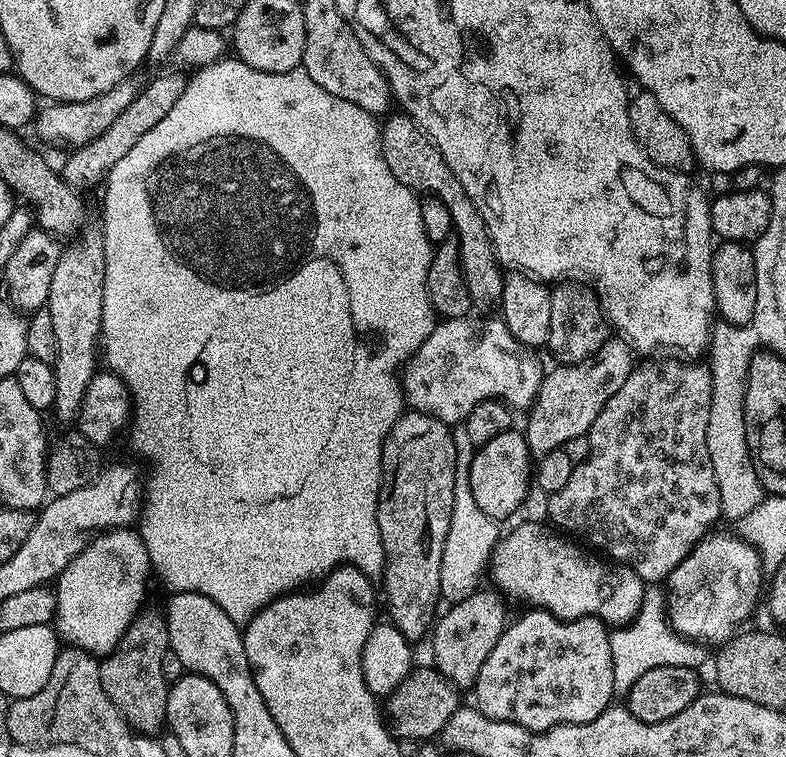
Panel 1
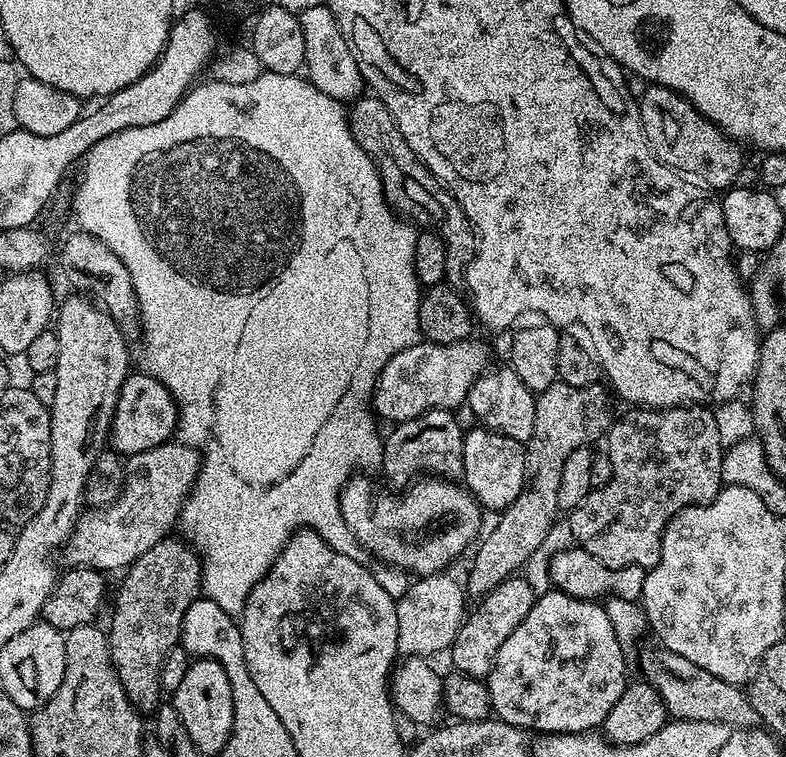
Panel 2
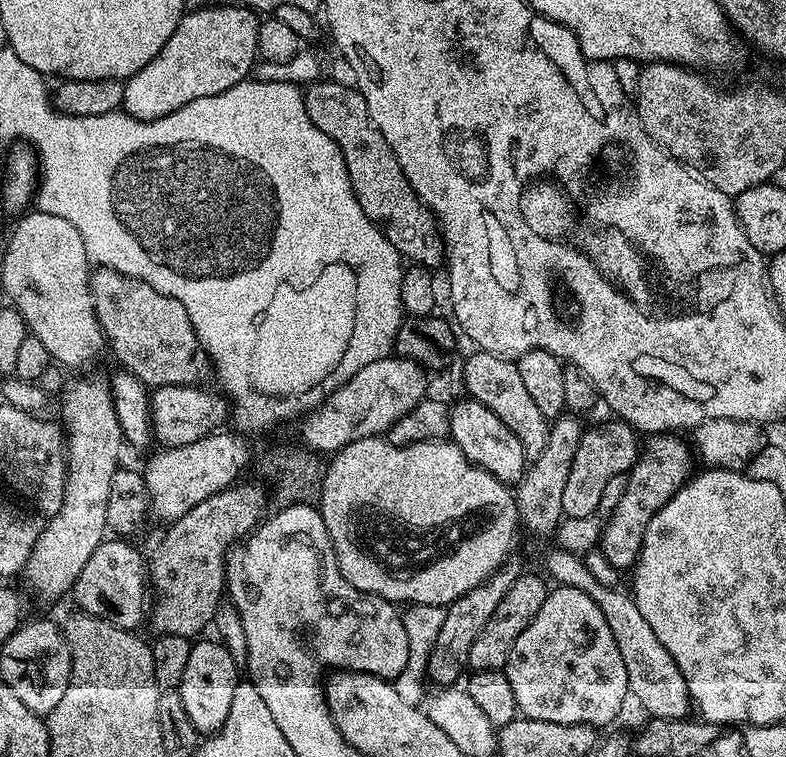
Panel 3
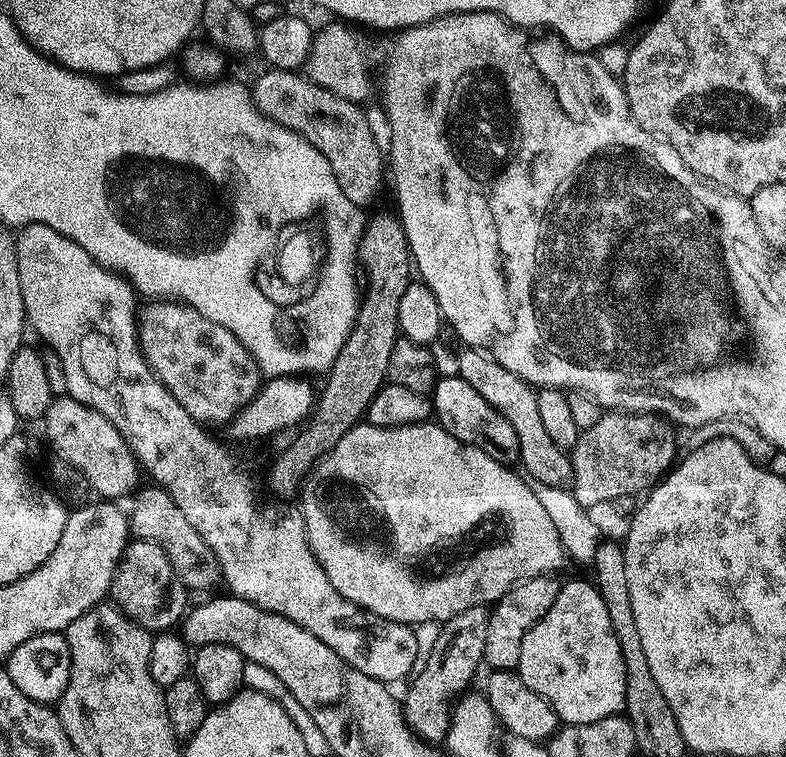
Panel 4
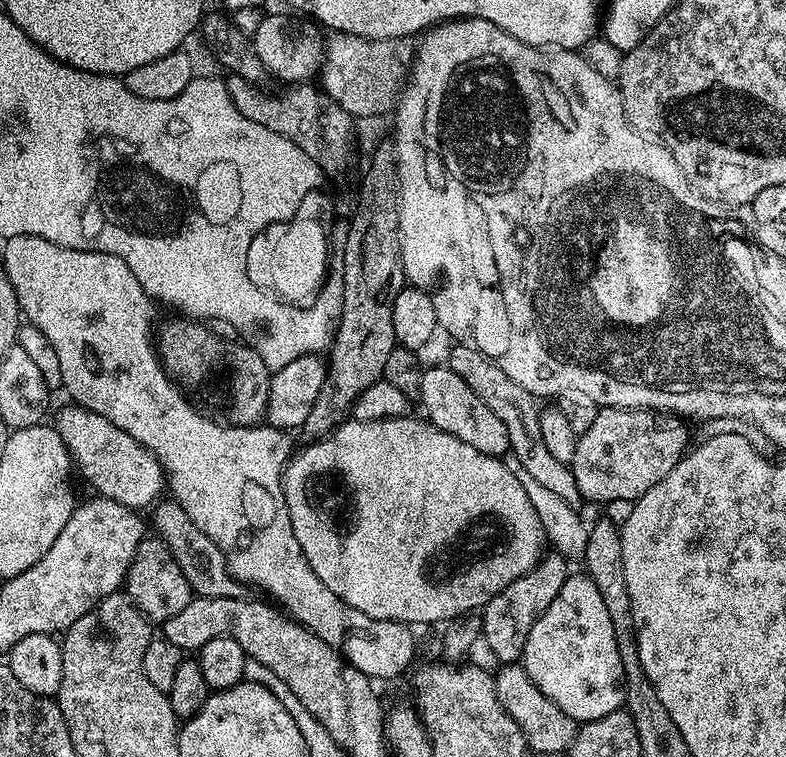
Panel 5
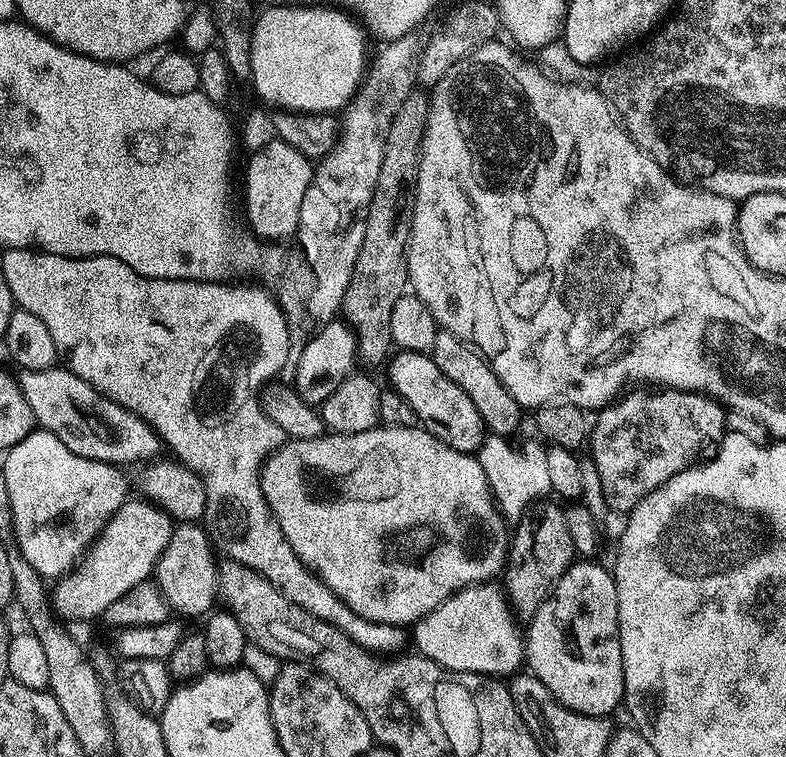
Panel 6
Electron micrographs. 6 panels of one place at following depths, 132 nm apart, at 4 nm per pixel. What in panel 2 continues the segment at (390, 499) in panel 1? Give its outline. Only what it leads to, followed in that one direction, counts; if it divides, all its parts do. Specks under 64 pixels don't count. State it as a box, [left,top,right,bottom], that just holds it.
[382,408,464,490]

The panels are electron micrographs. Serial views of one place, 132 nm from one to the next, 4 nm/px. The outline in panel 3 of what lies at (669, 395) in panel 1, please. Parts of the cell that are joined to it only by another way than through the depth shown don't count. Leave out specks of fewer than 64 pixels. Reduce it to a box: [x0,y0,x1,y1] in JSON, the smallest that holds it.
[598,434,694,570]

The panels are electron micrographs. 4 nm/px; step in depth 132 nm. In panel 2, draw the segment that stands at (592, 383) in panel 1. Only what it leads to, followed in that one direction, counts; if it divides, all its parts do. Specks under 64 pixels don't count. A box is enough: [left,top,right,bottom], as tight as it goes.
[466,382,614,598]

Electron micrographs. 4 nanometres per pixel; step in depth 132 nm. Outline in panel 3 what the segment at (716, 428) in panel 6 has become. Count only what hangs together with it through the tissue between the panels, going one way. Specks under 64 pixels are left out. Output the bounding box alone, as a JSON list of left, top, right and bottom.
[562,418,642,518]

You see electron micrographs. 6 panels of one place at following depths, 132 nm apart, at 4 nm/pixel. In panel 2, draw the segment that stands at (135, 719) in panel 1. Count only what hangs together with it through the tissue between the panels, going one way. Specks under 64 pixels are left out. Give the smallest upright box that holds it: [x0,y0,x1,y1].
[107,539,201,714]

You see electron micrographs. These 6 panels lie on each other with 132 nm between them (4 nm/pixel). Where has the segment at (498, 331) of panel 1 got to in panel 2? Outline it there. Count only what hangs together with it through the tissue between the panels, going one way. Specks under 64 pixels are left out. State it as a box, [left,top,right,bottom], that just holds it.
[374,338,489,422]

